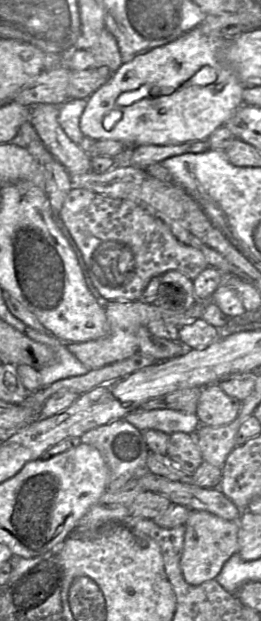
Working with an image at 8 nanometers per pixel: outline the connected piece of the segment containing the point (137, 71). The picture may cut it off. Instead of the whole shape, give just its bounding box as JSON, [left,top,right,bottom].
[80,26,245,147]

